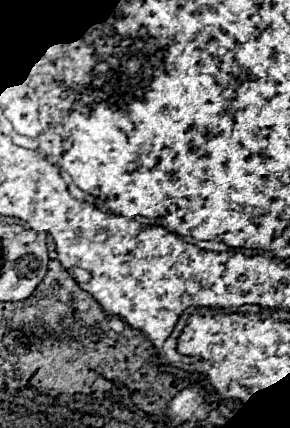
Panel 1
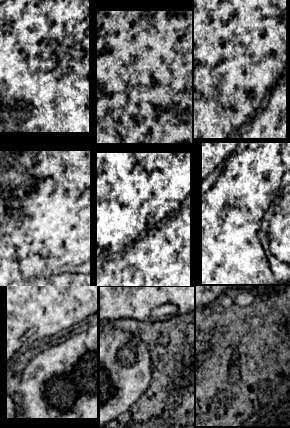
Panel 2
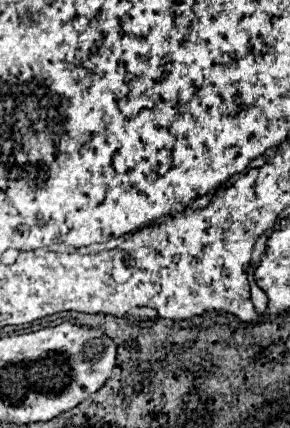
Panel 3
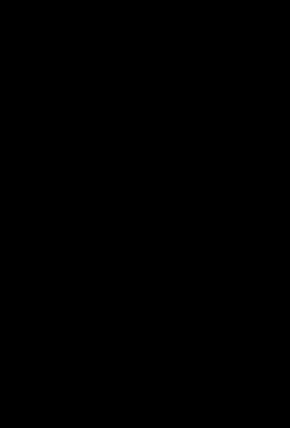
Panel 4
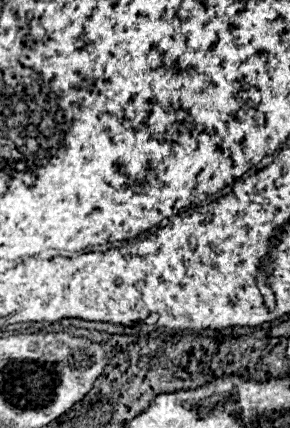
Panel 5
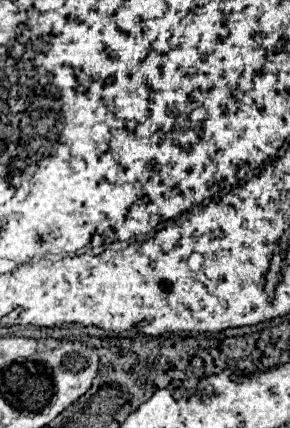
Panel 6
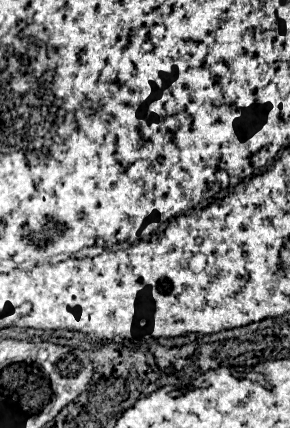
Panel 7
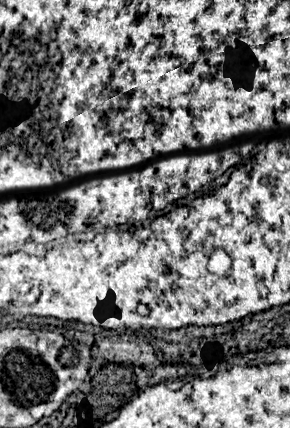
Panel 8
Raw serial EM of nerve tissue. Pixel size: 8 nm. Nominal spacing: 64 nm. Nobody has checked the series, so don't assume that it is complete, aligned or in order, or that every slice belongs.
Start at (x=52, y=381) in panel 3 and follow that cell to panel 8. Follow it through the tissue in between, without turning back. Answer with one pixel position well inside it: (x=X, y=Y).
(x=14, y=378)

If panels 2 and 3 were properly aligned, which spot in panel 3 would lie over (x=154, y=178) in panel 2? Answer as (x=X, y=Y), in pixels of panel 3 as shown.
(x=167, y=171)

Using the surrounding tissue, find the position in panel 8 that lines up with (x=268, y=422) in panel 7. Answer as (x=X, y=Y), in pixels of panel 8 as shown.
(x=273, y=415)

